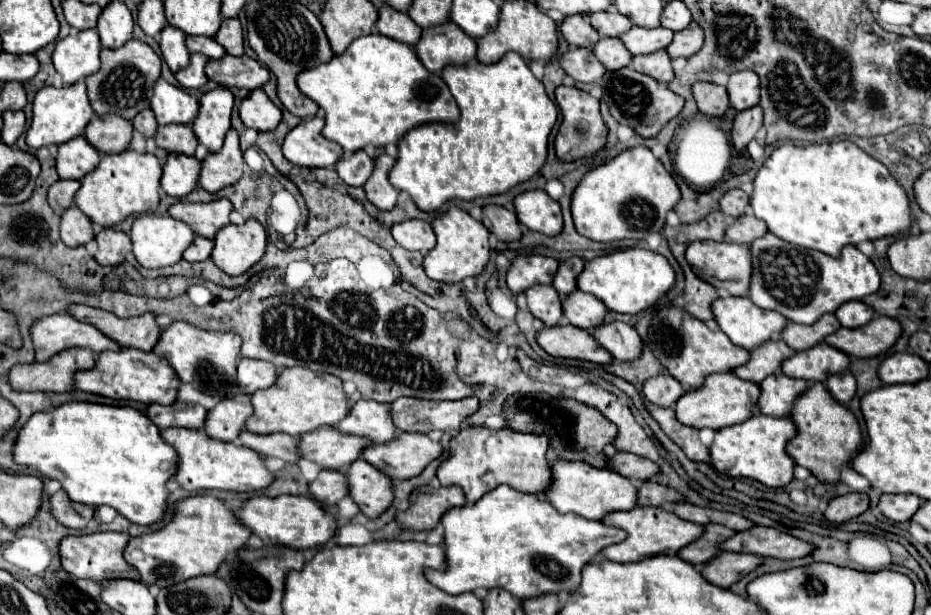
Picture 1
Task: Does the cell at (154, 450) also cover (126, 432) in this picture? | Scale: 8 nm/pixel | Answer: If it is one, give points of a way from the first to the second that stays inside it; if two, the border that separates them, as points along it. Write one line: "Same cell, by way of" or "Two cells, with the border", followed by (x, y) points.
Same cell, by way of (140, 441)

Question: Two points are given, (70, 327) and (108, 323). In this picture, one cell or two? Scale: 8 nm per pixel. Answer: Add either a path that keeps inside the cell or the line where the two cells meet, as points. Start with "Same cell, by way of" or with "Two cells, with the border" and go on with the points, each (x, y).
Two cells, with the border (67, 311), (76, 320), (94, 326), (94, 328), (100, 330), (102, 334), (114, 340), (121, 347)

